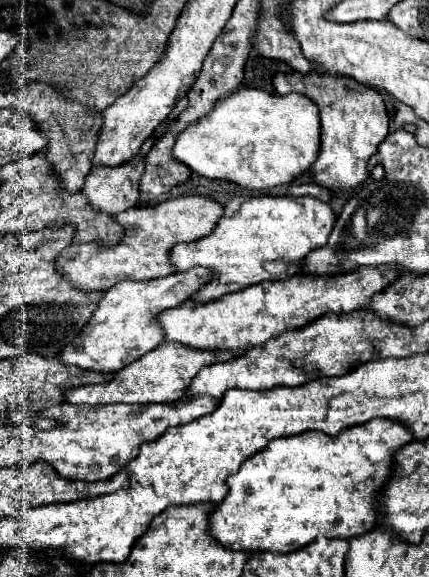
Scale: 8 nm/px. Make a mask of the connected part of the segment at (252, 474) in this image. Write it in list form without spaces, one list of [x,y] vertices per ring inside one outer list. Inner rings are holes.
[[[373,419],[367,421],[363,425],[355,425],[345,429],[343,433],[339,433],[337,437],[329,437],[325,433],[299,433],[293,437],[281,437],[281,439],[273,439],[263,451],[259,451],[255,457],[249,457],[237,475],[231,475],[227,479],[229,485],[229,493],[227,497],[217,505],[217,509],[211,513],[211,535],[227,549],[233,551],[273,551],[273,553],[291,553],[295,549],[301,549],[305,545],[309,545],[311,541],[315,541],[315,537],[319,535],[327,535],[327,537],[337,537],[337,539],[351,539],[357,535],[367,533],[369,529],[375,529],[377,523],[381,521],[381,509],[379,509],[379,501],[377,495],[383,491],[383,487],[389,483],[389,477],[393,477],[393,457],[397,453],[397,449],[401,449],[403,445],[411,443],[411,429],[407,425],[403,425],[401,421],[395,419]]]

